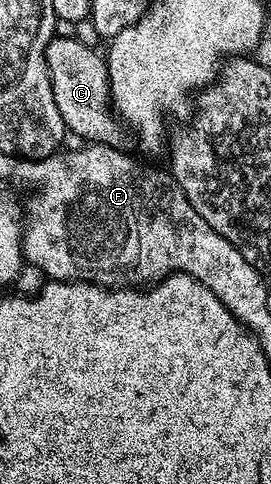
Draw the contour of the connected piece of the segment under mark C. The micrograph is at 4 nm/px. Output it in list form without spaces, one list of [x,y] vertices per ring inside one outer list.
[[[61,37],[53,38],[47,45],[45,60],[49,66],[55,105],[59,105],[59,117],[63,117],[66,128],[72,134],[74,131],[81,141],[116,144],[121,135],[121,127],[117,124],[118,116],[113,111],[114,116],[109,112],[111,96],[106,60],[102,56],[100,59],[87,44]]]

